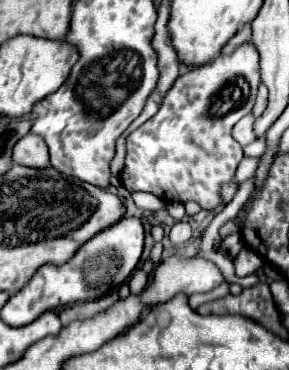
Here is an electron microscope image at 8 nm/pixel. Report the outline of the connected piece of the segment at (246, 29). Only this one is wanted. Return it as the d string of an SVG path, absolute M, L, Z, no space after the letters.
M241 26L239 30L237 30L237 34L223 46L223 50L221 50L221 54L231 54L239 44L243 44L243 42L247 42L251 38L251 26Z

